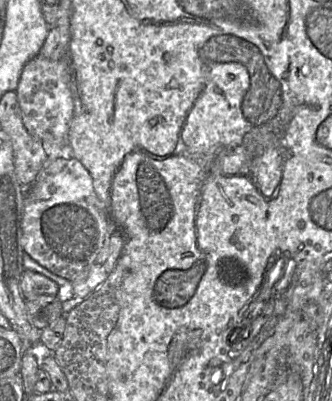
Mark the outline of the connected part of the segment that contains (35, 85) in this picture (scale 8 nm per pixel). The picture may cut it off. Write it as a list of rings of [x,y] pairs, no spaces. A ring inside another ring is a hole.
[[[67,54],[57,60],[37,55],[28,61],[21,71],[16,93],[22,120],[29,133],[38,138],[42,144],[69,147],[69,129],[74,111],[70,80]]]

